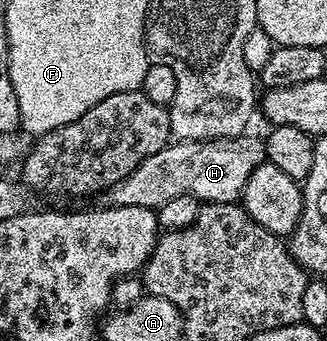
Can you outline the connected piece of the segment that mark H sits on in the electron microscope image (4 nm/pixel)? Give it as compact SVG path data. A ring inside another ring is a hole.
M241 135L224 137L220 141L178 141L173 140L164 149L150 155L134 168L128 178L122 179L106 193L107 204L129 205L130 207L146 207L156 211L162 203L173 201L176 197L191 197L201 203L236 203L243 198L246 183L258 166L265 164L264 147L261 138Z

